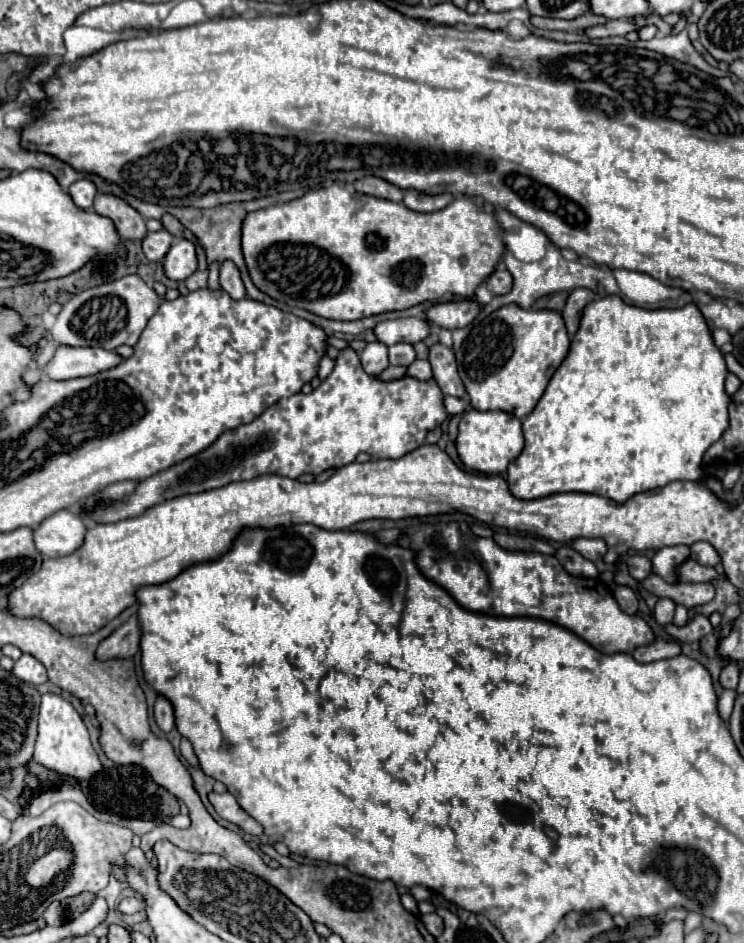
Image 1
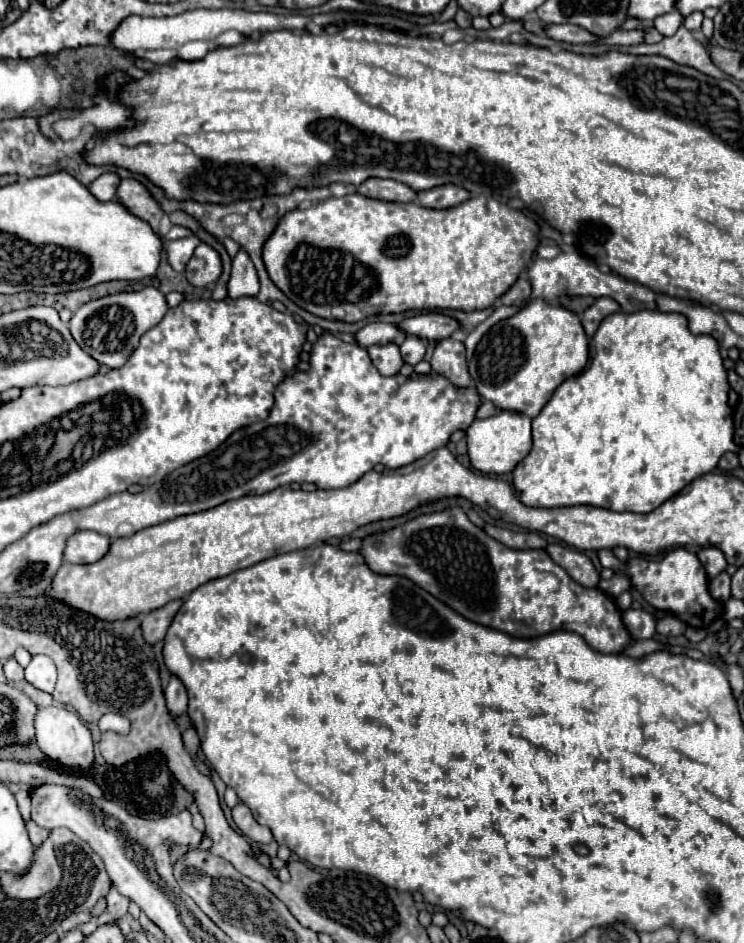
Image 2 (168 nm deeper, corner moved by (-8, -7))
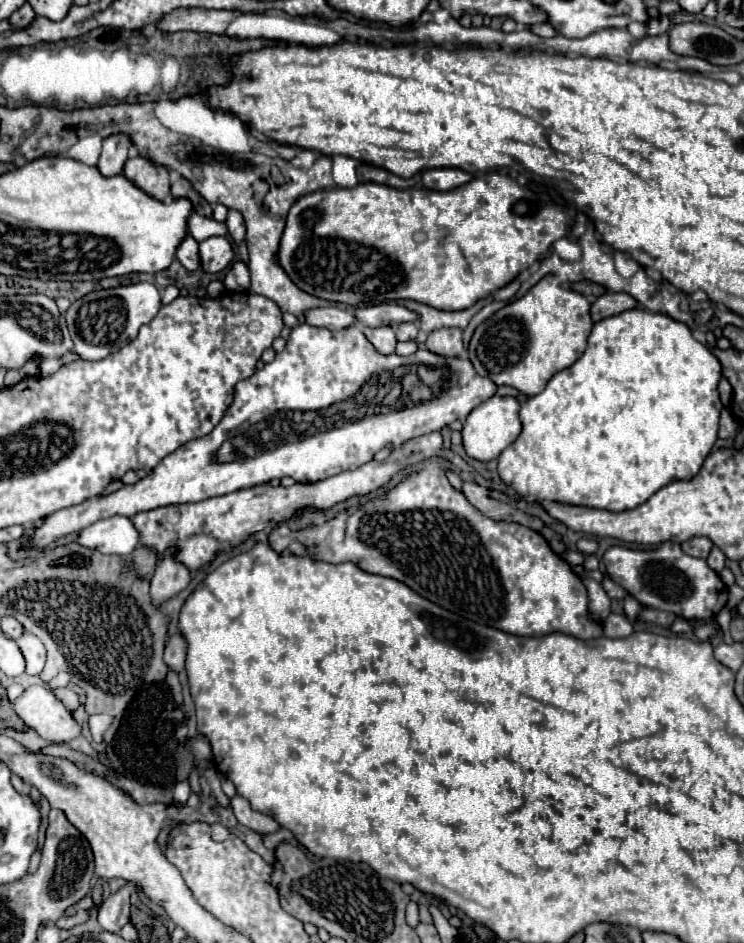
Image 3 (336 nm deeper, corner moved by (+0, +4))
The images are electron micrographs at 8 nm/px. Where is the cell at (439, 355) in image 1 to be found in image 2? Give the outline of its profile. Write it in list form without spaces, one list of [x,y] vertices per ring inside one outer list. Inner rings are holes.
[[[443,339],[439,341],[433,357],[431,357],[431,367],[435,373],[451,379],[457,387],[469,387],[471,377],[467,371],[467,361],[465,361],[465,345],[455,339]]]

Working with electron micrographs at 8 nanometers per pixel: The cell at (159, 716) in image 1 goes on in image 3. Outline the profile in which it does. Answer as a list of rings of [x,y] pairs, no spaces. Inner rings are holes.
[[[179,634],[171,636],[171,640],[167,642],[163,658],[165,658],[167,668],[173,670],[175,674],[179,674],[185,668],[185,640]]]

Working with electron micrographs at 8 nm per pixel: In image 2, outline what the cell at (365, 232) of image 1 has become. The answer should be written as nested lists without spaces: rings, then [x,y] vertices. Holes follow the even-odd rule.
[[[351,193],[345,197],[329,197],[317,205],[311,205],[309,209],[293,209],[289,211],[273,231],[271,239],[267,239],[263,247],[263,261],[269,271],[269,277],[273,283],[301,309],[323,317],[323,319],[339,319],[347,323],[357,323],[363,317],[379,315],[379,313],[403,313],[403,311],[421,311],[425,309],[461,309],[461,311],[475,311],[475,309],[487,309],[499,299],[519,277],[521,271],[529,267],[533,261],[535,249],[539,245],[539,225],[523,215],[517,209],[511,209],[505,203],[499,203],[491,197],[479,195],[473,199],[467,199],[465,203],[449,209],[427,209],[417,203],[391,203],[391,201],[379,201],[371,197],[363,197],[359,193]]]

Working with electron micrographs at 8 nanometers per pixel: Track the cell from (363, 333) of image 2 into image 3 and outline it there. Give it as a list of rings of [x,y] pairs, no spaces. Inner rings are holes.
[[[315,308],[305,312],[305,322],[313,324],[313,326],[323,326],[329,330],[343,330],[343,328],[353,328],[359,324],[359,320],[355,320],[355,312],[353,310],[343,310],[343,308]]]

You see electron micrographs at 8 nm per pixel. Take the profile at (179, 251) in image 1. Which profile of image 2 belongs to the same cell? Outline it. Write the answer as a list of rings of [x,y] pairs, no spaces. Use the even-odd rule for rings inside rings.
[[[201,243],[195,249],[195,255],[191,257],[191,261],[185,269],[185,275],[191,285],[207,287],[219,279],[221,271],[223,271],[223,265],[221,265],[219,253],[211,245]]]

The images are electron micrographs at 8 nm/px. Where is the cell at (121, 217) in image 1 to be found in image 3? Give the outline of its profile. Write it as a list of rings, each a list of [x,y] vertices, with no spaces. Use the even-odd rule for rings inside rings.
[[[131,156],[123,166],[123,176],[159,202],[169,198],[169,172],[163,166],[153,166],[141,156]]]

